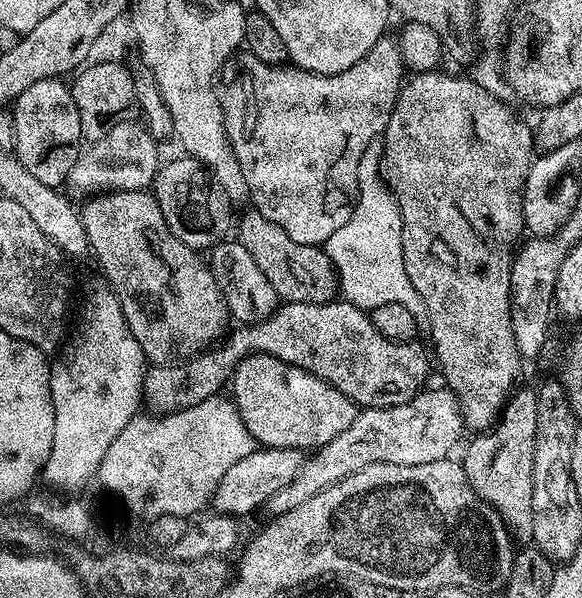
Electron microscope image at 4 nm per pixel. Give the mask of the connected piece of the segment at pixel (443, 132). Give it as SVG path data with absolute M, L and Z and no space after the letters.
M428 72L415 74L399 92L393 112L389 116L387 129L383 131L383 160L381 173L383 181L397 200L403 225L403 259L405 272L409 272L409 281L417 288L417 296L425 300L425 308L429 316L431 329L429 337L435 345L433 358L439 361L439 370L443 373L446 389L455 395L459 411L463 417L464 427L471 432L486 432L500 421L501 415L516 389L515 381L519 378L521 357L514 339L513 320L510 319L510 268L513 257L513 247L524 237L523 224L523 185L529 176L529 168L536 153L535 136L532 127L526 126L521 119L515 118L508 103L497 100L474 82L469 76L458 78L455 74L439 74Z

